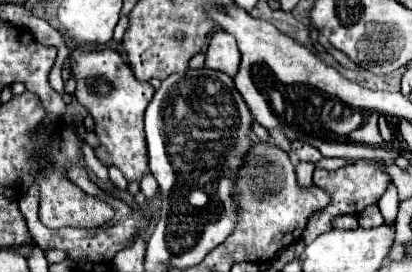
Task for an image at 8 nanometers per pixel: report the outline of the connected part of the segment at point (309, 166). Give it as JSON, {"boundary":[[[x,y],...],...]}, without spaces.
{"boundary":[[[299,162],[297,164],[297,180],[301,186],[307,186],[313,182],[313,170],[315,170],[313,162]]]}

